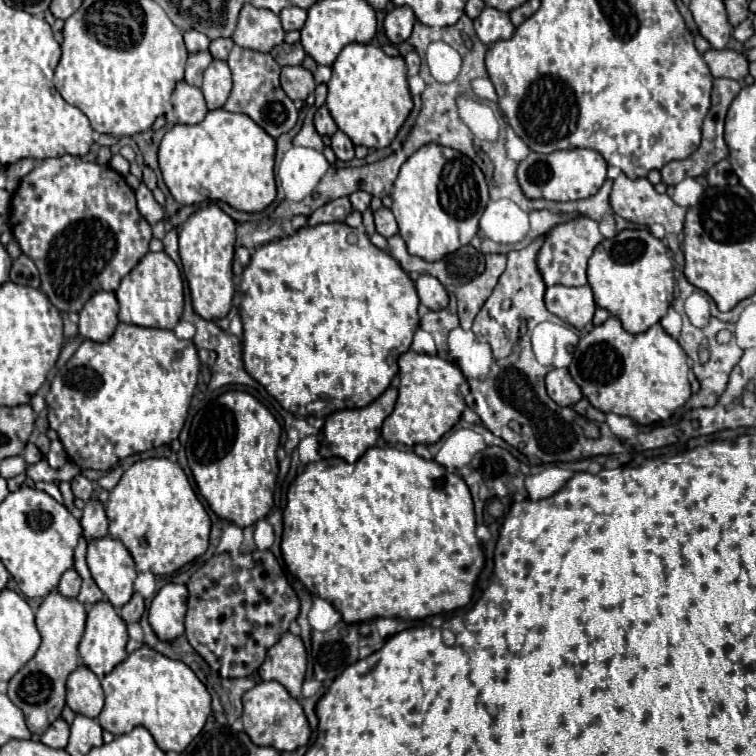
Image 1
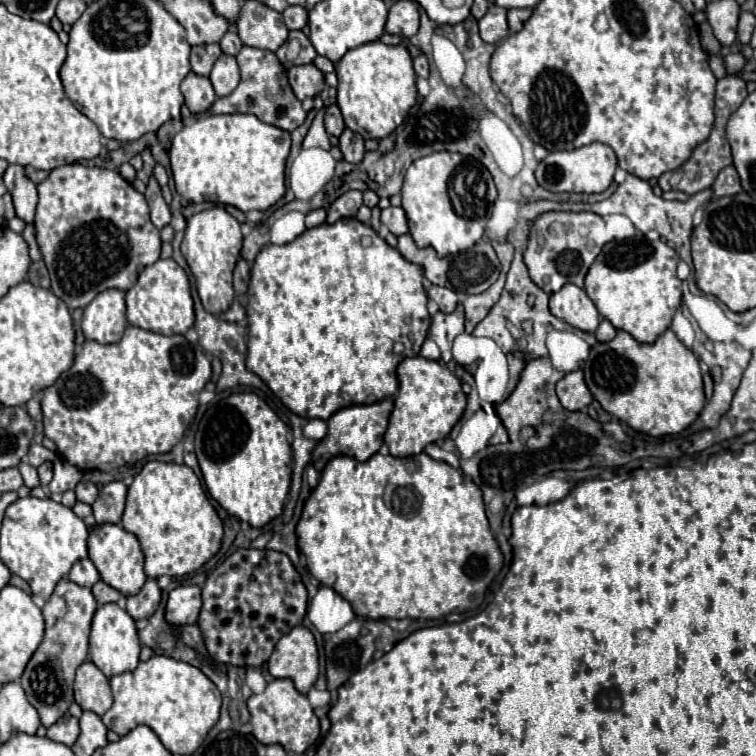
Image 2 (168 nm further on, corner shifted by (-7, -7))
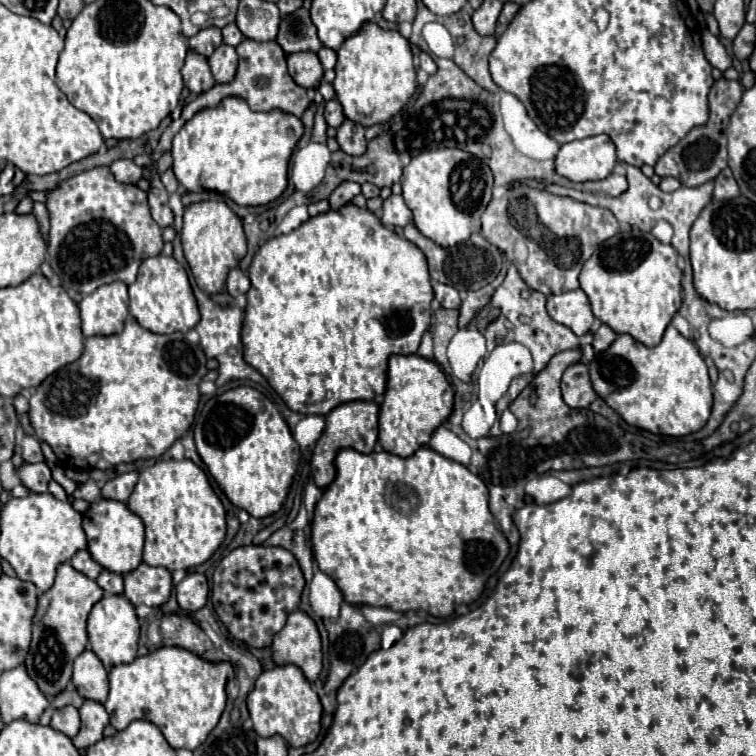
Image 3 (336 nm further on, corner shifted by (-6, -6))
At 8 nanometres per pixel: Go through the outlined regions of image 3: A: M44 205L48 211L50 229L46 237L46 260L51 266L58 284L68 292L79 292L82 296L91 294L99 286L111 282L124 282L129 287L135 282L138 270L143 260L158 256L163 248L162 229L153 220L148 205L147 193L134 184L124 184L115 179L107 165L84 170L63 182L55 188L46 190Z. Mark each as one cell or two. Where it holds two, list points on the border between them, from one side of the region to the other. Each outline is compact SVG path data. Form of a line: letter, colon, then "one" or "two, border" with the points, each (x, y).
A: one

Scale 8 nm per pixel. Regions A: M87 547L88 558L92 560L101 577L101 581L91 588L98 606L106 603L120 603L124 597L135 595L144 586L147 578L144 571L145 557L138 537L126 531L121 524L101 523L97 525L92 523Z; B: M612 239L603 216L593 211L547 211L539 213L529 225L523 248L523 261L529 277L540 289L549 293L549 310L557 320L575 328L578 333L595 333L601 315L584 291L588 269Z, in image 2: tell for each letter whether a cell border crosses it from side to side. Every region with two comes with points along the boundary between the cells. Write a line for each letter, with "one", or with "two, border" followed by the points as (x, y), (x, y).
A: two, border (101, 581), (103, 580), (113, 586), (123, 597)
B: two, border (582, 288), (572, 282), (568, 282), (555, 292), (549, 294)

